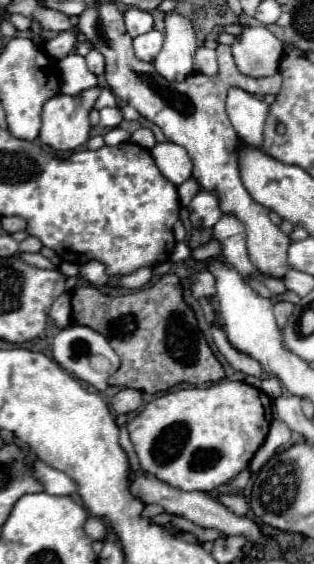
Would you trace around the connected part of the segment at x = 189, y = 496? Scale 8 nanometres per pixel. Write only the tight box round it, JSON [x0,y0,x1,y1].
[131,472,267,544]

